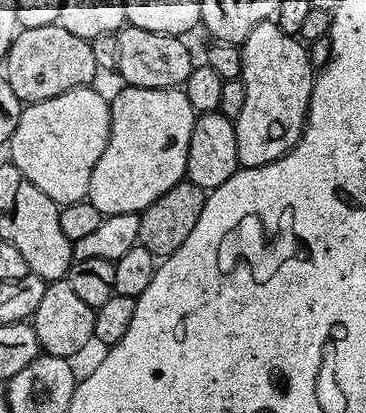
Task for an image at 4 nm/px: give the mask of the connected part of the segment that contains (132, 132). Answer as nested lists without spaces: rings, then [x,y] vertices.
[[[121,86],[121,91],[116,96],[111,96],[110,106],[110,137],[106,141],[106,149],[102,149],[102,157],[98,157],[98,165],[94,165],[94,173],[90,173],[90,189],[88,190],[88,202],[94,205],[94,209],[106,215],[117,215],[118,213],[134,213],[139,215],[145,211],[166,189],[170,189],[175,183],[181,182],[186,175],[186,153],[190,149],[190,133],[194,129],[194,121],[197,112],[192,110],[190,101],[186,101],[186,93],[182,89],[167,87],[166,89],[146,89],[145,87]]]

